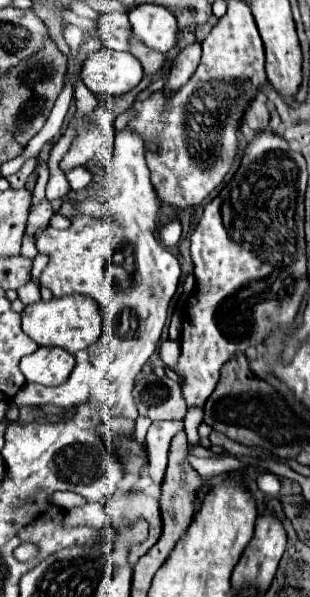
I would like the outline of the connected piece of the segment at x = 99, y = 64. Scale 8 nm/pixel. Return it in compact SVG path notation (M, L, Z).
M99 49L85 59L81 77L95 95L105 93L109 97L119 97L143 79L143 69L127 51L119 53L113 49Z

